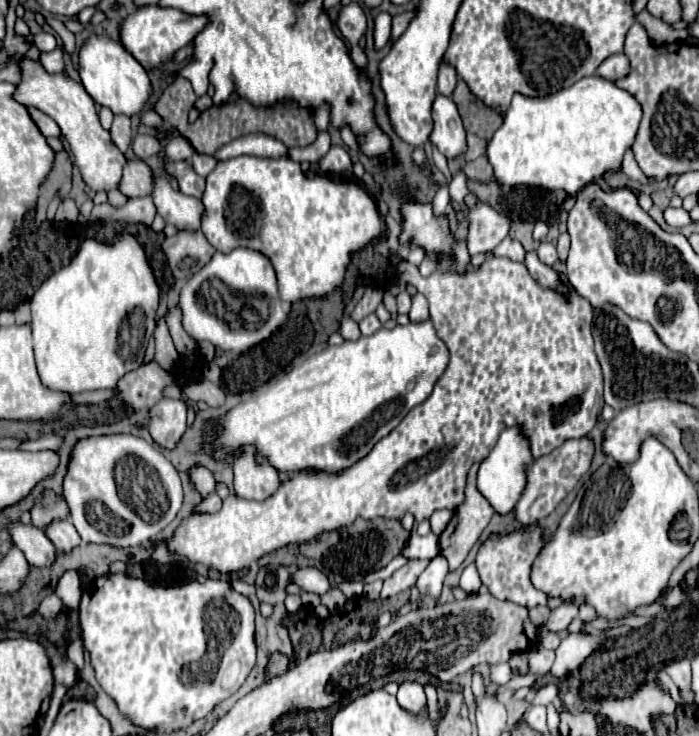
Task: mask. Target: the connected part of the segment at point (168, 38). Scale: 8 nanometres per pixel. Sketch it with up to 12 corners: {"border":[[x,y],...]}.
{"border":[[140,7],[122,45],[152,69],[192,43],[208,19]]}

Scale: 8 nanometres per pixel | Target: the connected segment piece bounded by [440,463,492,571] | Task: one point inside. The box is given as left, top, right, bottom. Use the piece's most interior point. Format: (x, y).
(470, 519)

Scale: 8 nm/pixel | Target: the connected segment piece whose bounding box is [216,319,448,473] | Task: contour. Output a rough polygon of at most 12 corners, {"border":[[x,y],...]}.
{"border":[[432,319],[246,391],[216,443],[338,473],[444,373]]}

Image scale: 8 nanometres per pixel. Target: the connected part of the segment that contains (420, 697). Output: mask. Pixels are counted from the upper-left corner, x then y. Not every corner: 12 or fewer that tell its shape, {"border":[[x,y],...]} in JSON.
{"border":[[406,681],[396,699],[402,709],[420,713],[426,695],[420,683]]}

